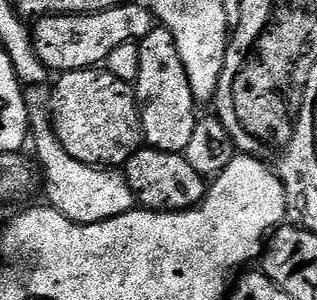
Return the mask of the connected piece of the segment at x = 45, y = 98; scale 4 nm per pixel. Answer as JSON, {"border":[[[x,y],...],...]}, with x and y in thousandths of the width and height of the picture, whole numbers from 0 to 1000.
{"border":[[[158,273],[142,280],[91,280],[76,287],[73,293],[73,320],[79,323],[79,363],[85,367],[85,423],[91,437],[101,437],[110,447],[110,503],[107,513],[117,520],[120,553],[129,560],[129,597],[142,613],[142,637],[148,623],[148,663],[145,673],[158,680],[158,687],[177,690],[196,717],[205,723],[218,723],[218,737],[230,737],[233,743],[315,743],[319,737],[331,737],[334,730],[353,730],[356,723],[369,723],[372,717],[391,717],[394,707],[416,700],[429,687],[426,673],[426,647],[407,630],[407,603],[401,600],[397,580],[385,567],[375,563],[328,563],[319,557],[287,557],[274,543],[259,543],[256,537],[243,537],[230,523],[218,523],[218,510],[208,497],[192,483],[192,470],[180,457],[180,443],[174,440],[170,417],[161,413],[161,307],[167,300],[164,280]]]}

